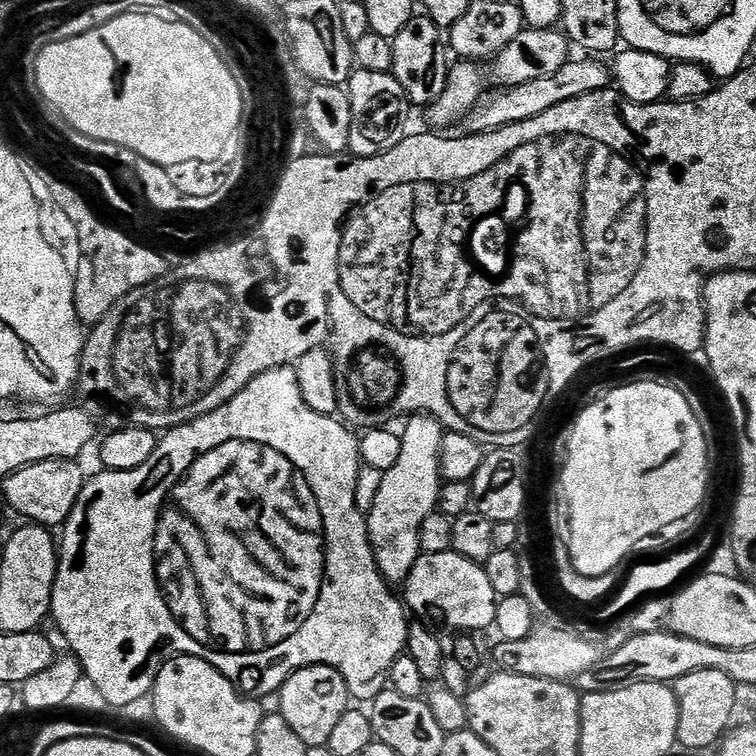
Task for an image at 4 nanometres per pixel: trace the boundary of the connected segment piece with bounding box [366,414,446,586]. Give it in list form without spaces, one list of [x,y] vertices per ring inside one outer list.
[[[413,414],[407,417],[405,428],[400,432],[402,455],[395,466],[383,472],[382,486],[378,486],[378,498],[374,498],[374,506],[366,514],[368,521],[368,540],[372,544],[372,553],[376,559],[378,570],[384,575],[389,585],[403,585],[404,579],[414,570],[414,562],[422,554],[420,551],[420,531],[422,522],[430,513],[437,511],[440,502],[442,477],[440,475],[440,451],[446,431],[439,420],[427,414]]]

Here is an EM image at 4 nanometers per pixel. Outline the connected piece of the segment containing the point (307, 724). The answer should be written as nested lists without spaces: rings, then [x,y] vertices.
[[[311,664],[299,668],[297,672],[291,672],[280,688],[278,699],[278,714],[290,722],[294,734],[298,734],[298,738],[302,738],[302,742],[306,742],[309,748],[327,744],[335,724],[350,707],[348,687],[342,674],[337,668],[325,664]]]

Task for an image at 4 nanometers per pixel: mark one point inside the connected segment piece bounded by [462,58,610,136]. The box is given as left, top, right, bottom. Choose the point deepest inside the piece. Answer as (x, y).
(511, 105)

